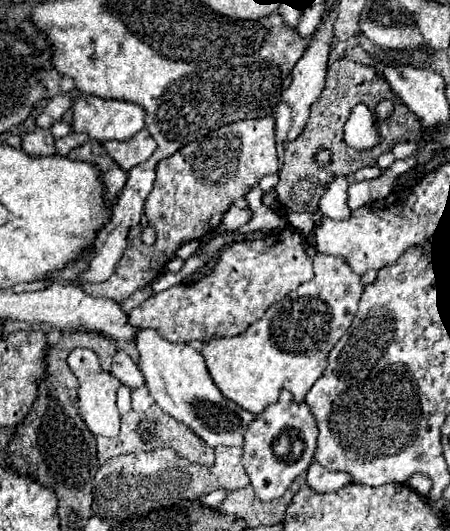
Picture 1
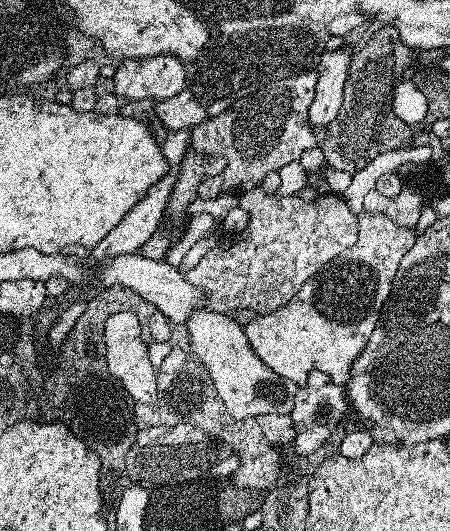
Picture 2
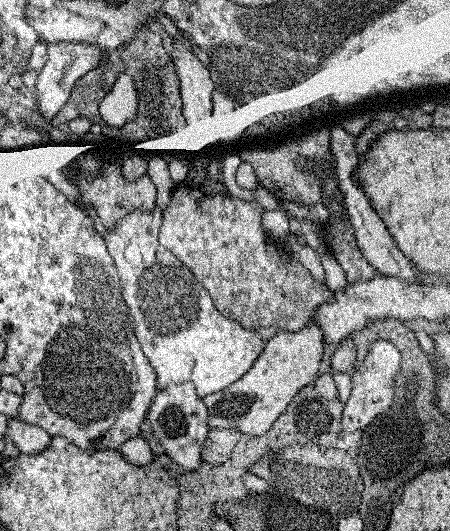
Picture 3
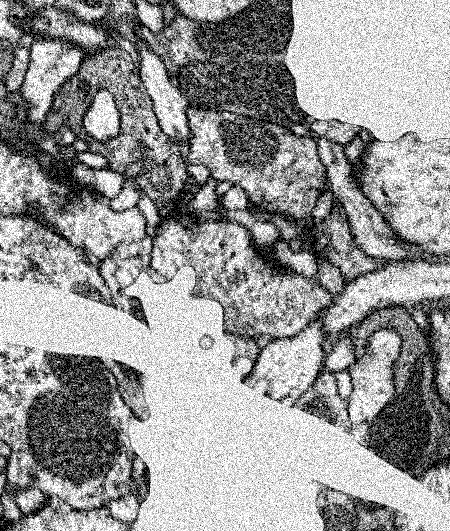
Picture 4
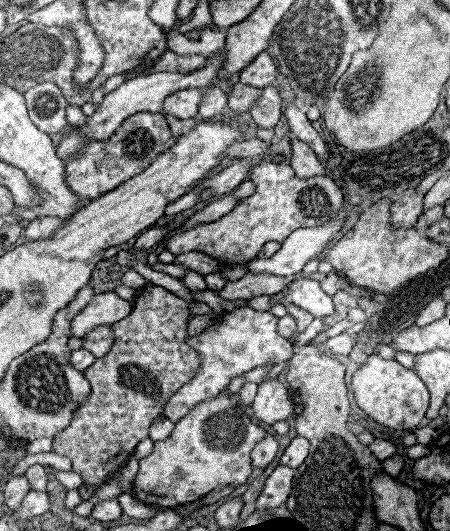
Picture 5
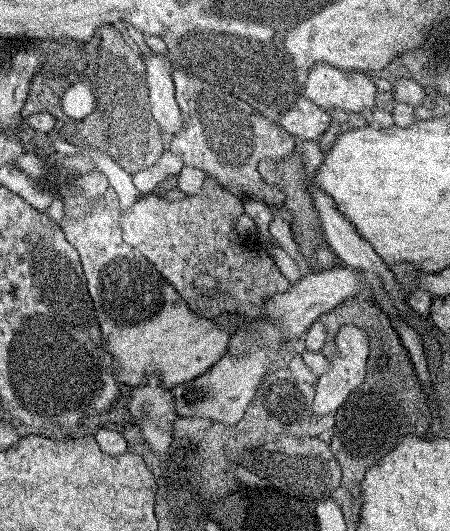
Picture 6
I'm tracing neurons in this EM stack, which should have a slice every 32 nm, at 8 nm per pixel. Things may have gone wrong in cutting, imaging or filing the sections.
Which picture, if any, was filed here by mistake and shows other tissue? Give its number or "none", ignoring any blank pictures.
5

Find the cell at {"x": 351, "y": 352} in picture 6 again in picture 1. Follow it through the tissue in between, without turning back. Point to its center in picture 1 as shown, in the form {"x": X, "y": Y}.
{"x": 96, "y": 390}

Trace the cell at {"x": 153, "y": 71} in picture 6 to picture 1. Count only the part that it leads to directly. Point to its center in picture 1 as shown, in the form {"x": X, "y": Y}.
{"x": 291, "y": 112}

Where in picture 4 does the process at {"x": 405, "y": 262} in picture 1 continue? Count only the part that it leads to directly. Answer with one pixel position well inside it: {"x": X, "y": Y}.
{"x": 12, "y": 355}

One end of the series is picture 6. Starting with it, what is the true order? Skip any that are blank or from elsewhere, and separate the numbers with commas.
6, 2, 3, 4, 1

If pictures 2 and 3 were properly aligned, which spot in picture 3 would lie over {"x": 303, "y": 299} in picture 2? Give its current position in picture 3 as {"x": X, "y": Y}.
{"x": 206, "y": 312}

